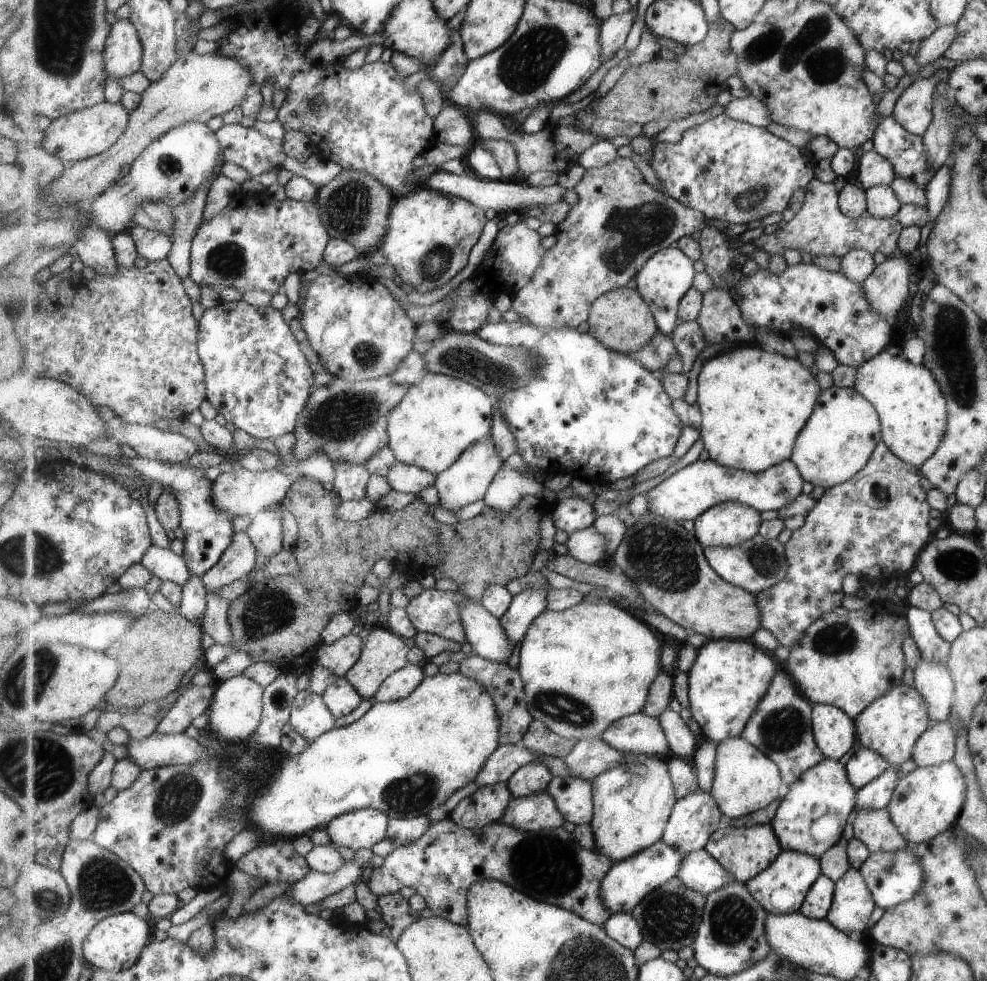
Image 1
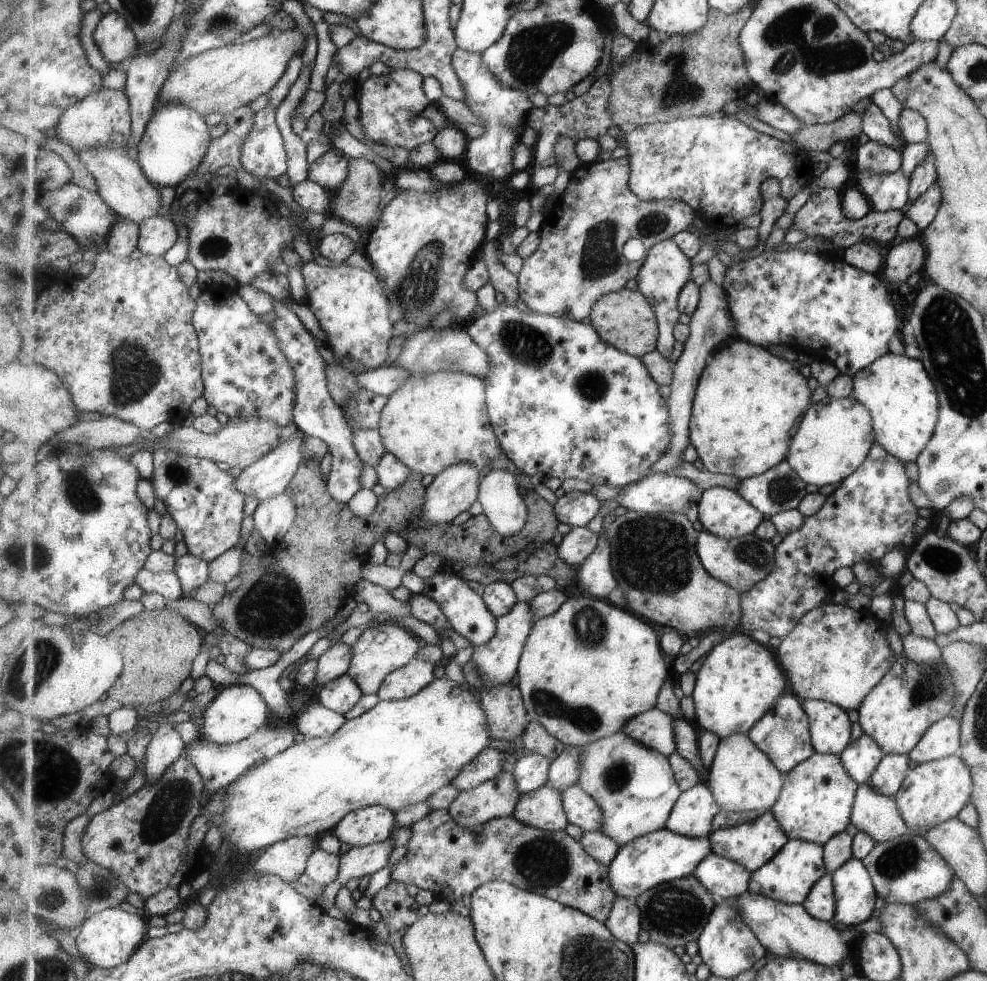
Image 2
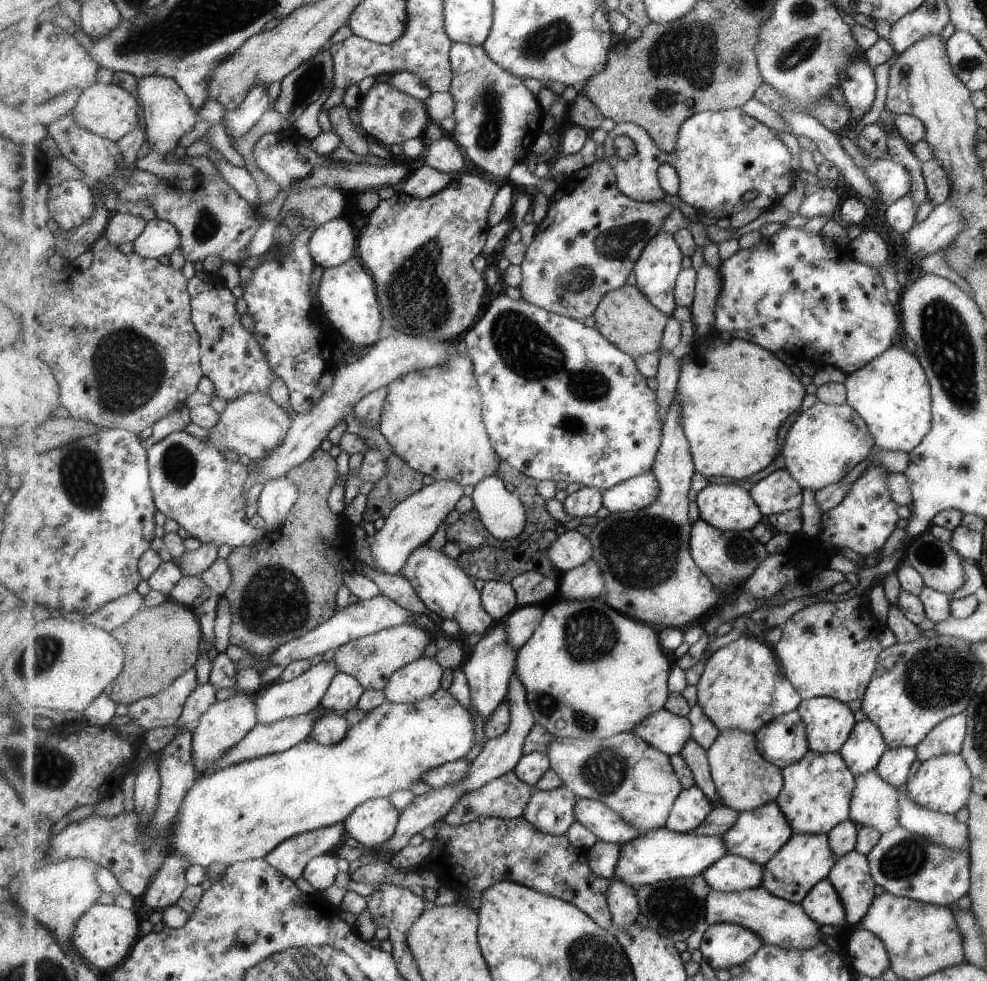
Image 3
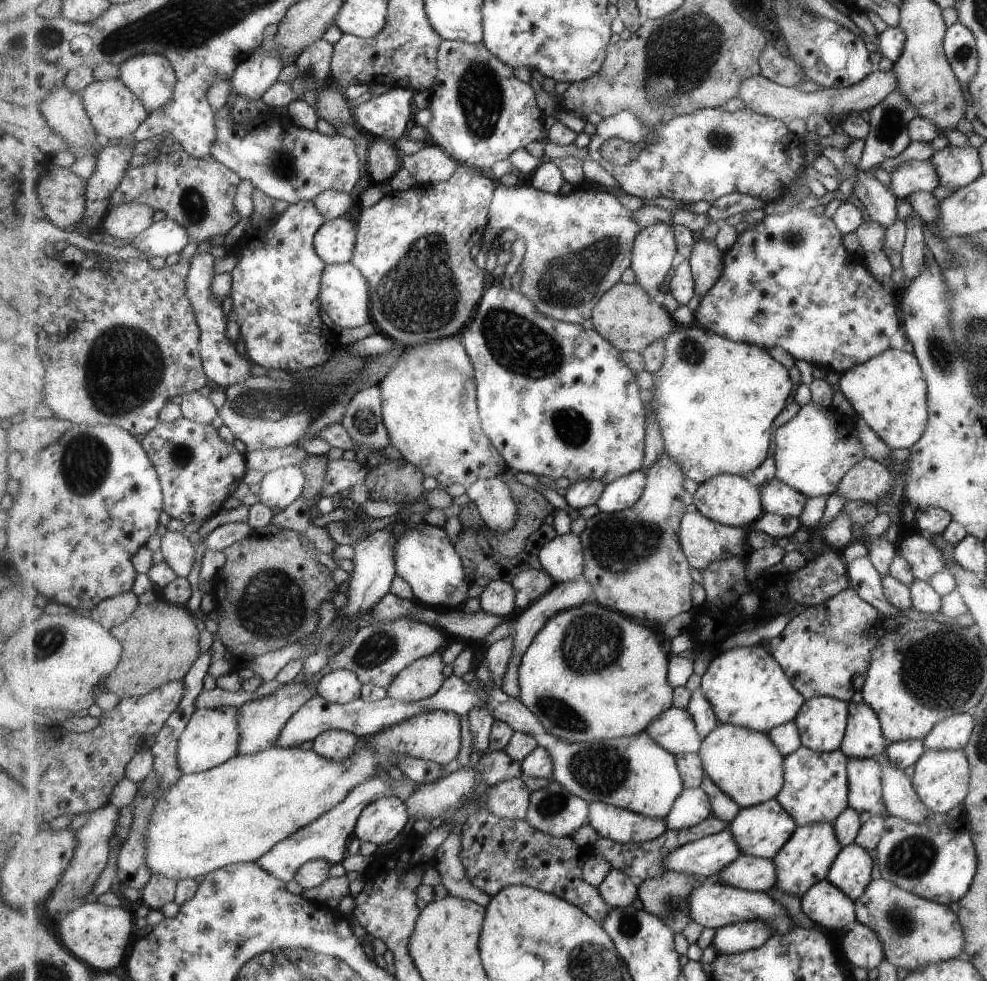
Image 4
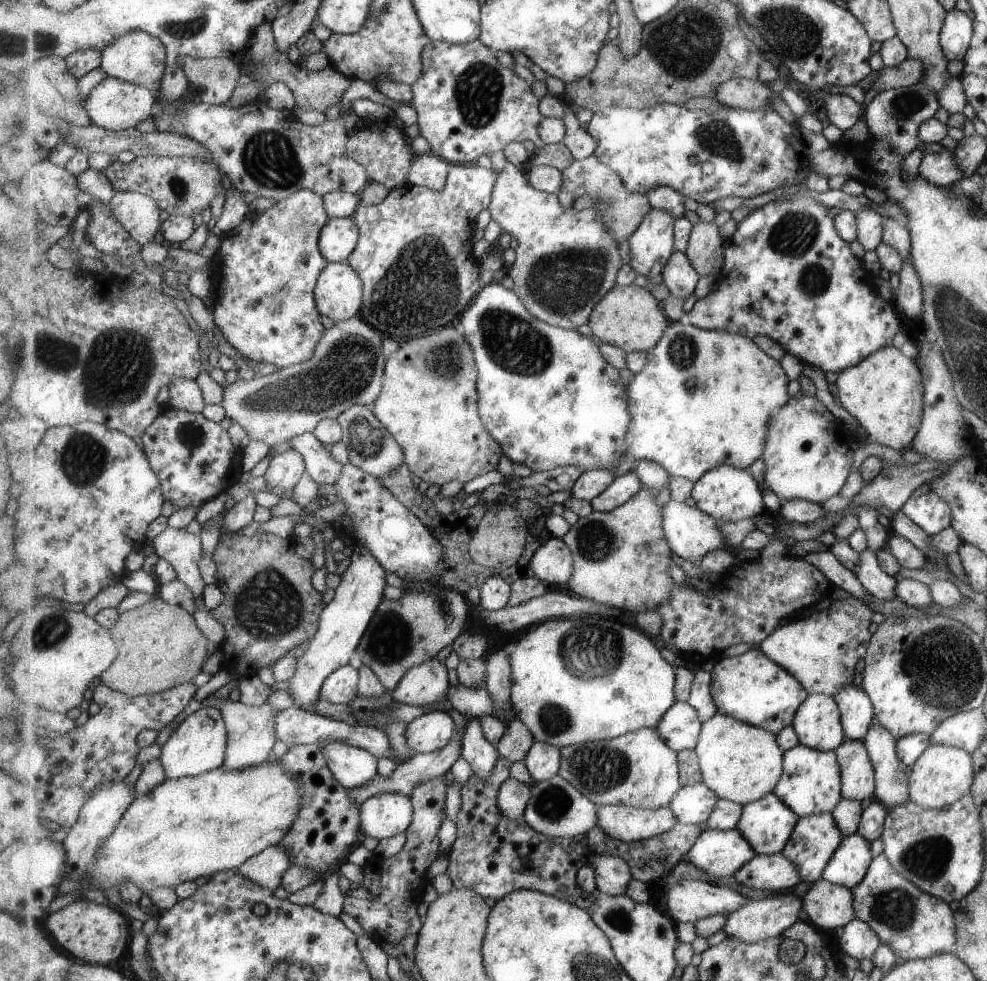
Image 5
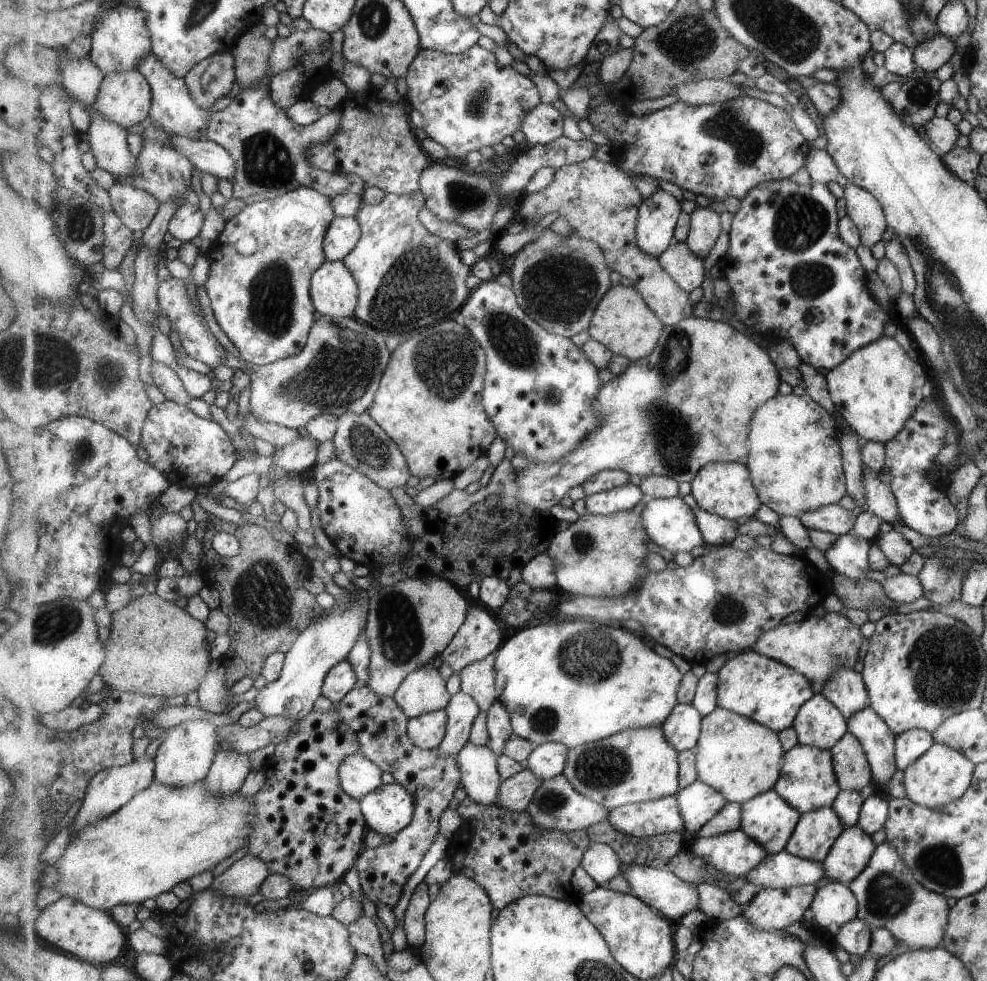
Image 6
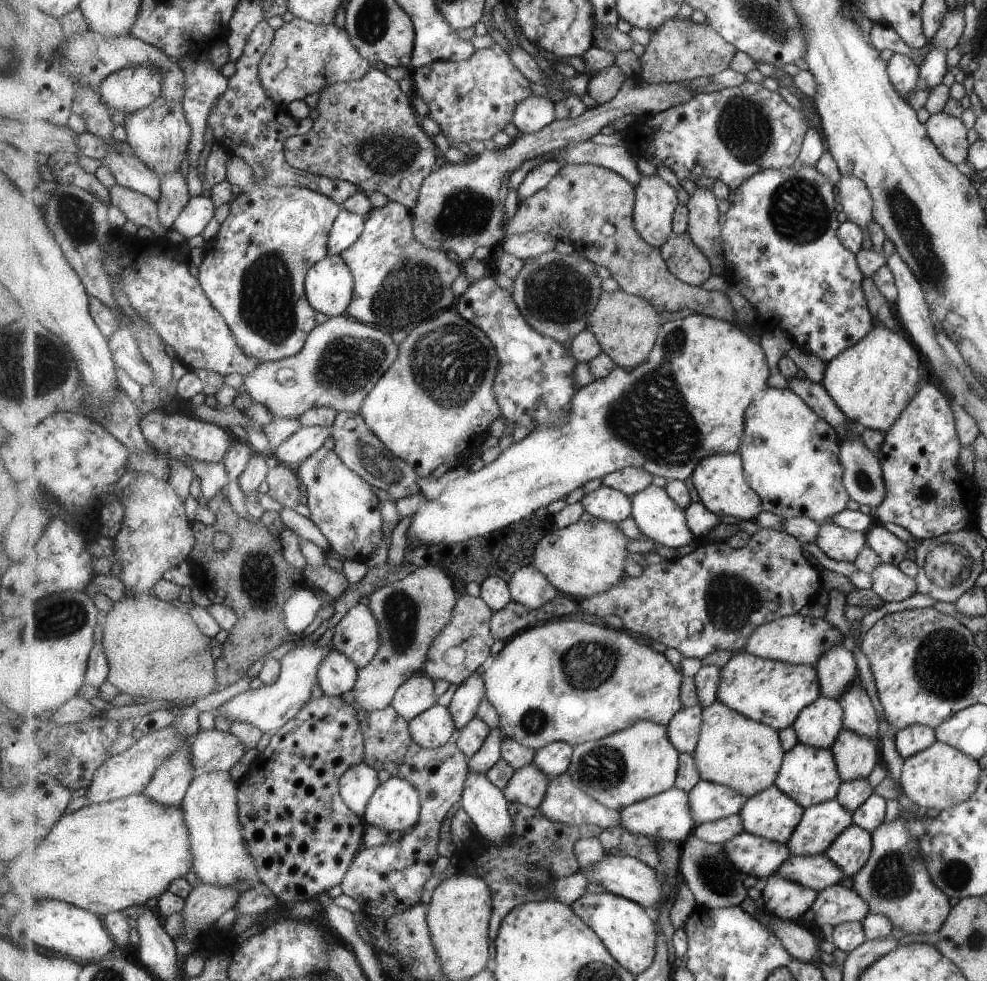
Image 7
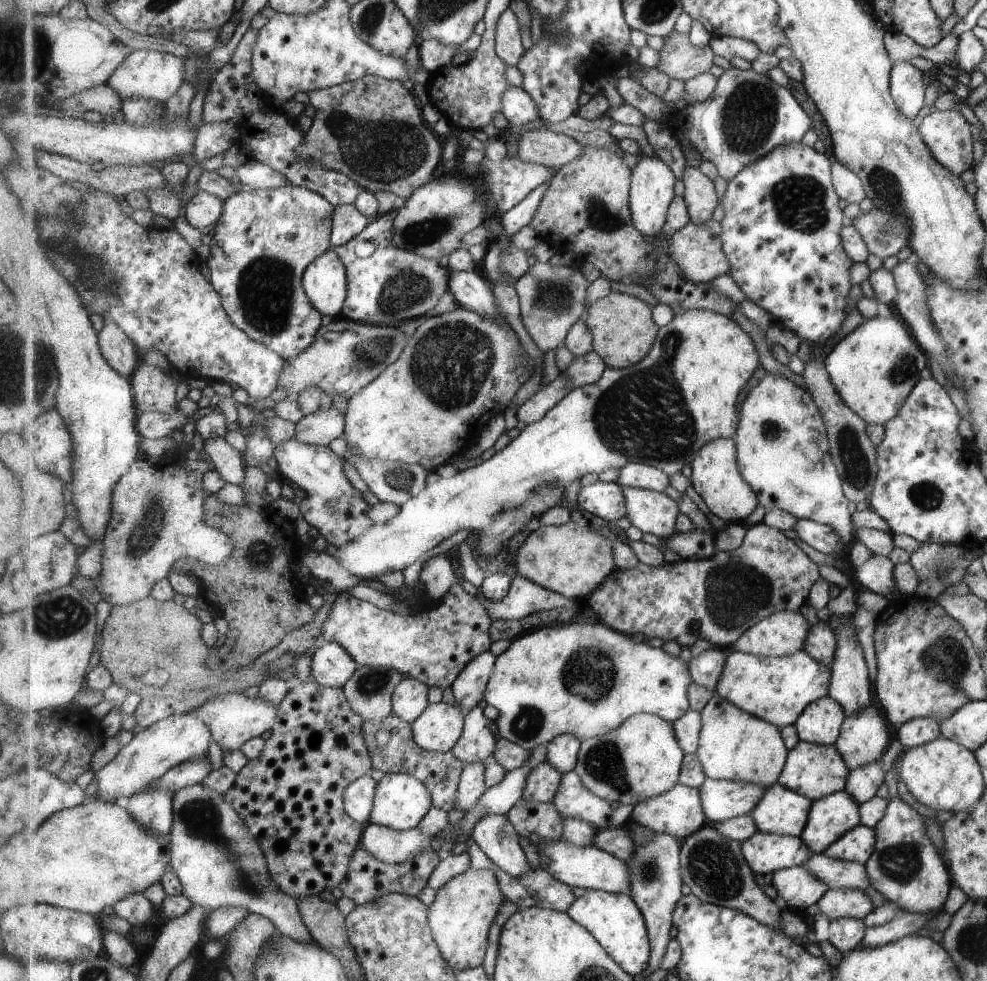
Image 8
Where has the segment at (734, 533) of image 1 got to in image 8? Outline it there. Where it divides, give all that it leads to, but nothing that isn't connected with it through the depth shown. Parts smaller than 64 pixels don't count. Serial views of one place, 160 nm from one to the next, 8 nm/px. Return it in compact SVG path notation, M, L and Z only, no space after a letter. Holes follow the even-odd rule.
M732 438L711 440L697 452L688 471L695 493L700 495L711 512L728 524L743 523L760 505L760 498L749 482L741 475L736 442Z

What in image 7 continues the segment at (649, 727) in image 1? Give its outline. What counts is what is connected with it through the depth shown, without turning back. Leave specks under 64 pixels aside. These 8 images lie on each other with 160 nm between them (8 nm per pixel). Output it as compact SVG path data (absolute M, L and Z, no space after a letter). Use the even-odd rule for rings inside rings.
M701 705L683 707L668 724L668 735L680 753L694 754L700 742L704 724L704 708Z

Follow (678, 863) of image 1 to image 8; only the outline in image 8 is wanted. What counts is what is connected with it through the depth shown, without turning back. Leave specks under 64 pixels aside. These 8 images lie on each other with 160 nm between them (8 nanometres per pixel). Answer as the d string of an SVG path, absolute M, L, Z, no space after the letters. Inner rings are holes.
M759 831L743 842L743 856L753 873L764 876L807 864L815 852L801 836Z

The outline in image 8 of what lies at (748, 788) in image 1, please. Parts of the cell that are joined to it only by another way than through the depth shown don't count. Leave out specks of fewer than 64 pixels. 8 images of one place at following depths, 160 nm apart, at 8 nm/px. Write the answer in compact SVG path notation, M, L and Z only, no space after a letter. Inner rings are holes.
M716 694L702 711L700 744L697 754L708 778L753 782L767 789L780 780L790 754L779 726L741 710Z

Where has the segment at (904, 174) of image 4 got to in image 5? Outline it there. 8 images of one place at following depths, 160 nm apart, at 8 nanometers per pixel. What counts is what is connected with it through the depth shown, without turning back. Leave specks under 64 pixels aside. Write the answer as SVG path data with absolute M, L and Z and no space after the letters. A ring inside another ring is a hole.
M947 150L923 155L917 170L919 177L938 187L945 187L963 178L960 168Z

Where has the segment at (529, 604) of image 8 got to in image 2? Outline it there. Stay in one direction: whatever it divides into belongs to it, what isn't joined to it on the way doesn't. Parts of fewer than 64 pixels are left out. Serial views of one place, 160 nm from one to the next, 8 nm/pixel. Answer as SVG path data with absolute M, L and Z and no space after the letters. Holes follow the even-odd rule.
M572 527L559 545L560 557L574 567L583 564L597 548L599 534L587 527Z

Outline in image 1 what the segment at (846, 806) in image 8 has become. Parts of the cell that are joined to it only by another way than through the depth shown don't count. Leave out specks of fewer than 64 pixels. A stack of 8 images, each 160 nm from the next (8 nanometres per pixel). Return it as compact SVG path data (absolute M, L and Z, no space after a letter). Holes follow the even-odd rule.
M783 850L780 856L764 872L747 883L749 892L772 914L792 914L804 904L813 884L823 875L821 860L807 852Z

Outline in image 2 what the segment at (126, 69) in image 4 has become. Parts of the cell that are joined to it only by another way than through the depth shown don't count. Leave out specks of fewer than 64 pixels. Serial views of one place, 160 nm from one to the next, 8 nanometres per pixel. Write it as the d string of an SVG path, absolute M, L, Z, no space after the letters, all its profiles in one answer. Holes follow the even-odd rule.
M161 102L137 144L137 161L153 184L176 188L204 162L213 140L211 127L200 112L181 103Z

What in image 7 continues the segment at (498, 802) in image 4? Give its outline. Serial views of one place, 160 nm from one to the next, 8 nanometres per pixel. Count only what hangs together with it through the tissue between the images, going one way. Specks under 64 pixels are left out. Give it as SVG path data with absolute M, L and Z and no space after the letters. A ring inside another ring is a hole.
M531 763L515 771L504 791L510 803L537 808L548 794L550 781L545 772Z

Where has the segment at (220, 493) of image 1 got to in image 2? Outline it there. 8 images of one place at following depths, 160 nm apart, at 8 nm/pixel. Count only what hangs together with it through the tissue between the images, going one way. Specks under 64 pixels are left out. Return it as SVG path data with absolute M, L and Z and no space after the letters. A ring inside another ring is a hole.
M303 433L281 443L271 453L243 469L236 476L236 488L262 503L274 496L290 492L291 482L302 465L302 444L308 436Z

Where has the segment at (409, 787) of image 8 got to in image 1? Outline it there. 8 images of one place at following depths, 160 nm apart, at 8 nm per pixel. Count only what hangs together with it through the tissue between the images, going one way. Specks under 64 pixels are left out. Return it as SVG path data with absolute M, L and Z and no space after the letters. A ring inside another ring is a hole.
M368 808L337 816L326 829L333 843L356 852L359 849L373 848L377 842L385 840L390 820L384 812Z

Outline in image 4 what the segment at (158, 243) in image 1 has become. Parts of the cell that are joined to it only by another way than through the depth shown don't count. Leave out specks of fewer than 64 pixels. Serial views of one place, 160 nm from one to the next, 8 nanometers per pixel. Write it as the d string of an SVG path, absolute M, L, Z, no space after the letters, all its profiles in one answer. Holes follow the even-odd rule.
M170 218L154 222L133 239L133 246L152 257L167 258L190 244L190 236L182 224Z

